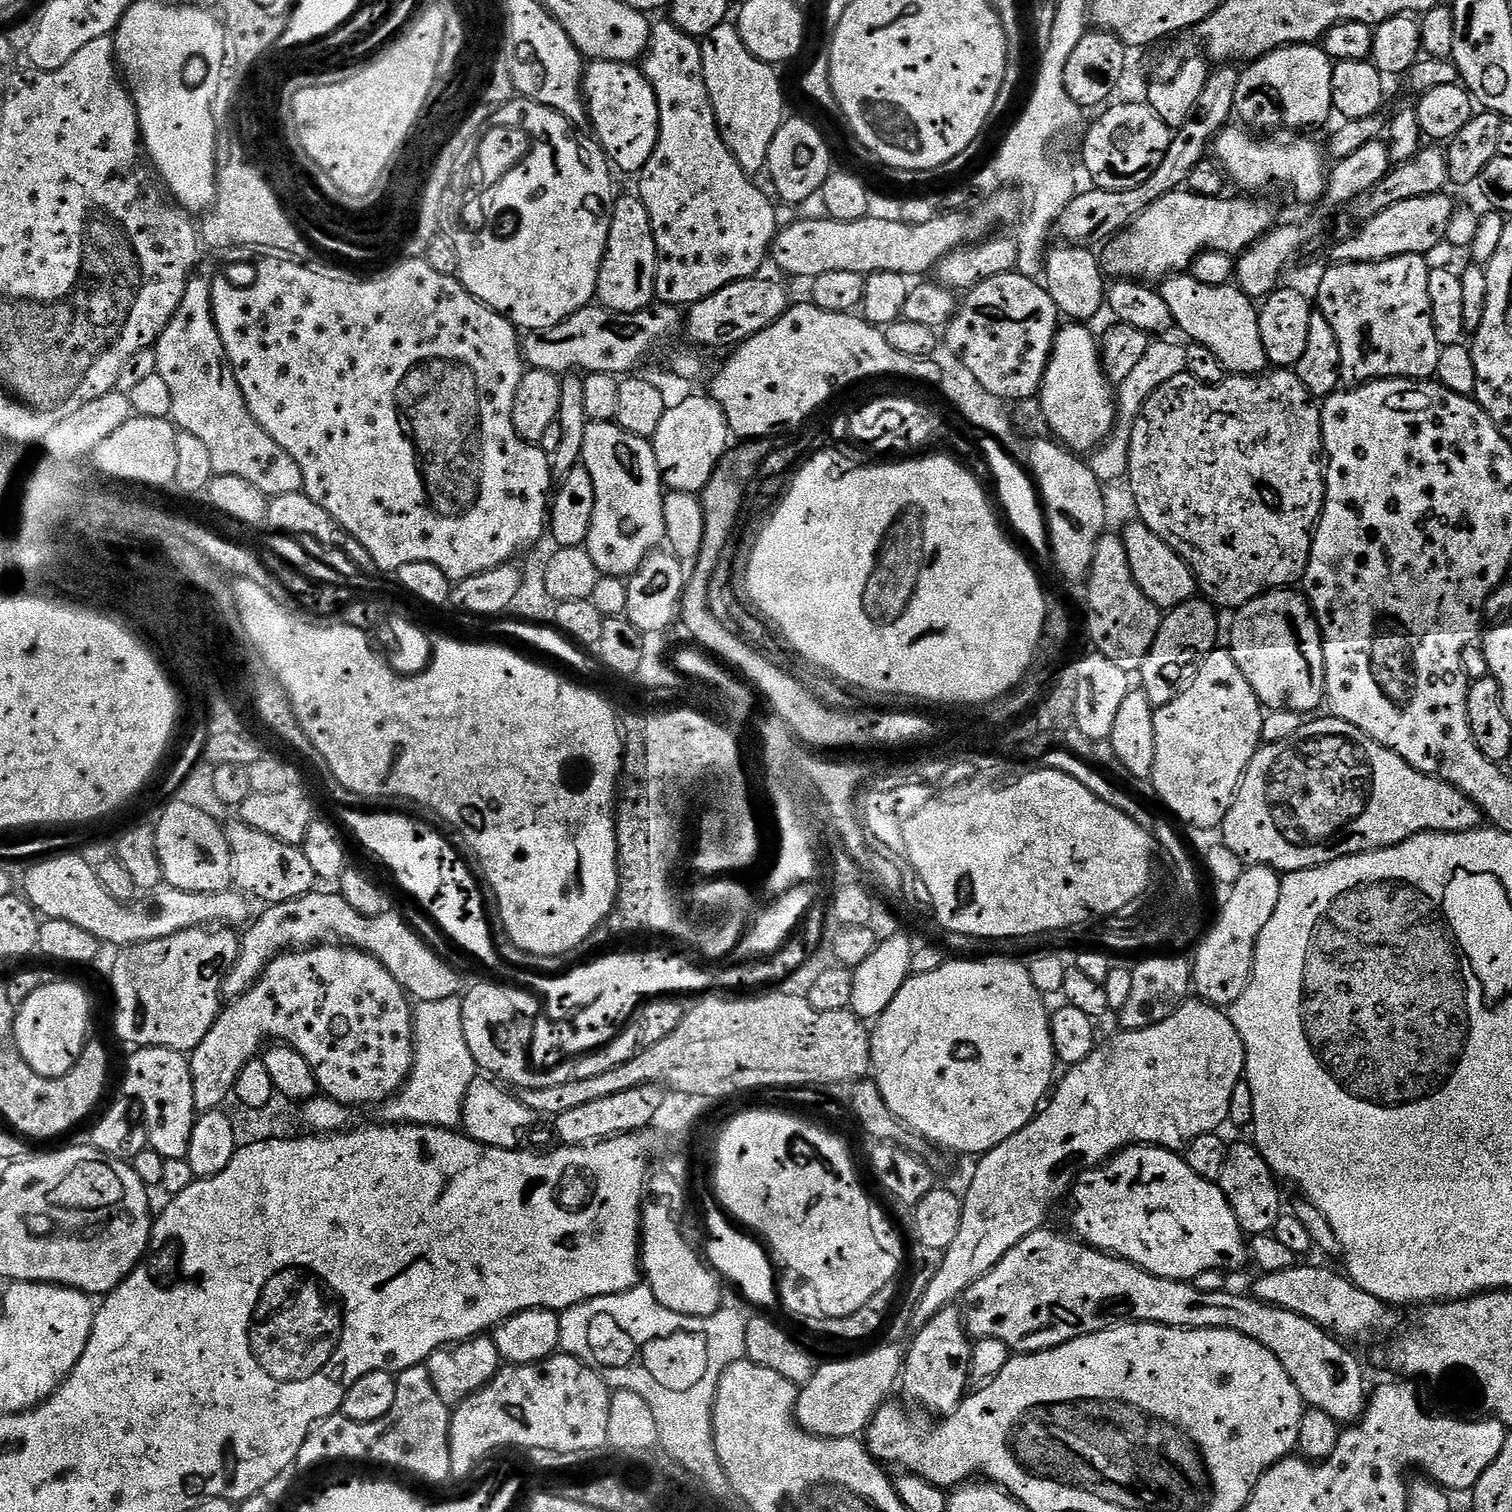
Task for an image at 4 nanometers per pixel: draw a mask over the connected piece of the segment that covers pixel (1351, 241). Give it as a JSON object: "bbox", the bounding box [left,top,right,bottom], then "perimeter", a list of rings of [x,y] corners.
{"bbox":[1332,194,1454,264],"perimeter":[[[1448,194],[1410,198],[1406,202],[1394,202],[1374,218],[1363,221],[1353,236],[1345,238],[1332,248],[1332,260],[1337,264],[1370,264],[1377,260],[1389,260],[1411,252],[1423,254],[1434,250],[1448,235],[1454,203]]]}

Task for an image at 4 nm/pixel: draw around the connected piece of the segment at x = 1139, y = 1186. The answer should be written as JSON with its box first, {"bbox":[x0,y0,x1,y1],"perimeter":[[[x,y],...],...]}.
{"bbox":[1071,1146,1250,1282],"perimeter":[[[1155,1146],[1126,1148],[1099,1170],[1089,1171],[1083,1183],[1074,1192],[1076,1213],[1072,1216],[1071,1231],[1101,1252],[1129,1260],[1155,1276],[1185,1282],[1192,1282],[1204,1271],[1229,1270],[1249,1263],[1250,1248],[1245,1233],[1241,1232],[1219,1183],[1194,1174],[1187,1159],[1175,1151]]]}

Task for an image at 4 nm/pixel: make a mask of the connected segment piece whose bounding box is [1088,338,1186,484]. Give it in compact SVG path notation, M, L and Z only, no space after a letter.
M1156 338L1149 343L1146 355L1134 366L1134 371L1126 377L1126 382L1118 385L1115 393L1117 403L1117 424L1111 435L1095 449L1089 457L1089 464L1094 476L1103 484L1110 484L1118 479L1120 481L1127 475L1129 468L1129 442L1132 437L1132 427L1135 424L1141 407L1162 386L1162 382L1170 382L1170 378L1185 375L1186 347L1183 343L1171 344L1168 338Z

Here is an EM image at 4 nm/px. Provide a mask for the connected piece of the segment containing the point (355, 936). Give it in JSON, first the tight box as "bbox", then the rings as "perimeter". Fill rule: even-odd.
{"bbox":[222,891,462,1002],"perimeter":[[[320,891],[307,892],[304,896],[294,898],[290,902],[269,904],[263,909],[265,912],[257,920],[255,917],[247,925],[246,931],[248,933],[243,933],[238,958],[232,969],[224,976],[222,996],[225,1001],[237,1000],[243,992],[249,992],[259,980],[260,975],[268,969],[269,962],[275,960],[277,956],[289,950],[310,948],[329,942],[339,942],[349,948],[356,948],[360,952],[368,952],[375,960],[382,962],[382,966],[386,966],[386,970],[390,970],[390,974],[394,974],[396,981],[404,987],[405,992],[413,1001],[438,1002],[442,998],[461,995],[462,987],[460,988],[459,974],[395,910],[389,910],[377,916],[358,914],[358,910],[354,910],[354,906],[350,906],[350,902],[346,902],[346,898],[342,898],[339,891]]]}

